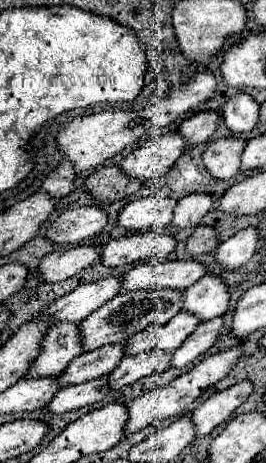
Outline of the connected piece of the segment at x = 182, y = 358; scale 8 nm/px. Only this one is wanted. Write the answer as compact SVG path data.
M217 317L217 319L209 319L209 321L203 321L189 337L187 341L173 351L173 359L171 359L171 365L175 369L185 369L189 363L193 363L199 355L203 355L205 351L209 351L215 341L219 339L219 335L223 333L223 317Z

